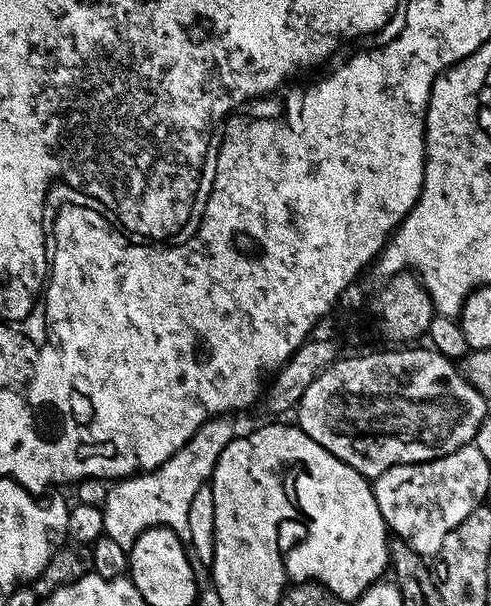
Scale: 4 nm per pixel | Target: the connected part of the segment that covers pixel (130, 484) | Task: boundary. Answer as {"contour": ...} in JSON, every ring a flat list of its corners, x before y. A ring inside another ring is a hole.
{"contour":[[218,416,205,422,186,446,179,448,175,456,171,456,156,470,114,481,109,486,103,507,104,537,128,548,145,530,153,527,165,527,178,536,184,535,189,529,187,516,191,512,195,492,199,492,199,488,212,479,213,469,223,448,231,444,235,437,231,419,229,416]]}

